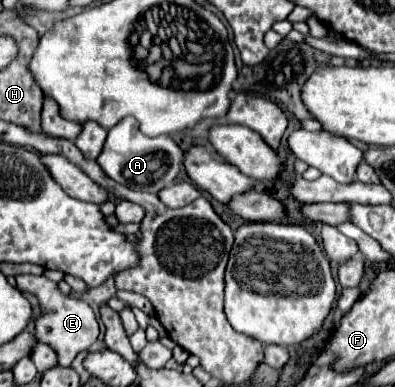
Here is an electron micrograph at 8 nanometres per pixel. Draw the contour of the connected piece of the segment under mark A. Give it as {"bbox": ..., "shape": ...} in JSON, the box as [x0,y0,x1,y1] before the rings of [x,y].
{"bbox":[97,116,185,194],"shape":[[[127,116],[109,130],[105,148],[101,150],[101,156],[97,158],[97,162],[111,180],[133,190],[157,194],[159,190],[175,182],[177,174],[183,168],[183,154],[185,152],[169,136],[155,136],[155,138],[145,136],[139,130],[137,120],[133,116]]]}

